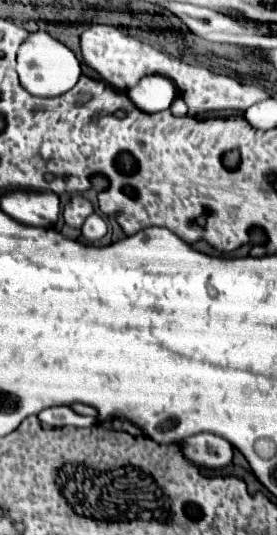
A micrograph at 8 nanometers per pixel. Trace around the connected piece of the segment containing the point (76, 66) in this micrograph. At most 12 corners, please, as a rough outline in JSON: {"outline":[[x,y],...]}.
{"outline":[[45,31],[17,53],[21,85],[37,97],[69,91],[81,63]]}

